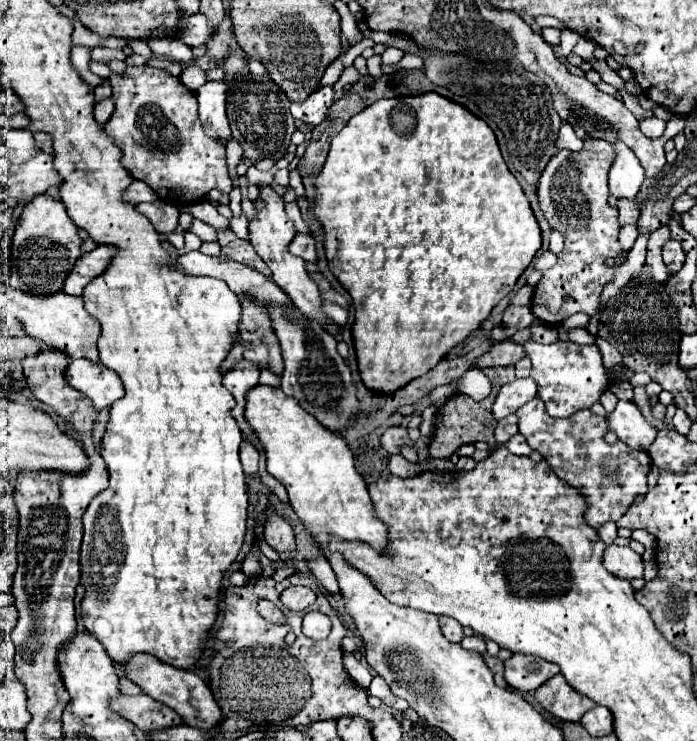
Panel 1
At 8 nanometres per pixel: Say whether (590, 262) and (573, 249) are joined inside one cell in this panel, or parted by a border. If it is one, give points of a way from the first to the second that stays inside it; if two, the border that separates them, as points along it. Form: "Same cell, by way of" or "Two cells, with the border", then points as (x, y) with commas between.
Same cell, by way of (586, 249)

